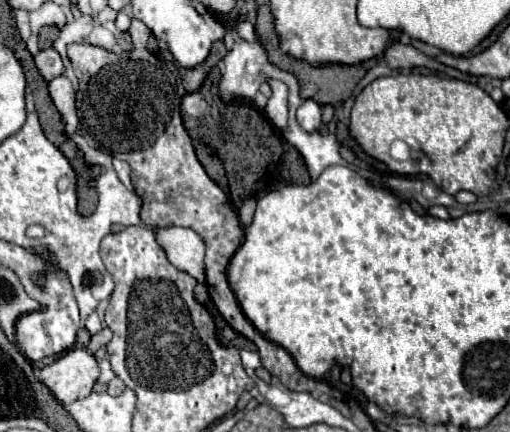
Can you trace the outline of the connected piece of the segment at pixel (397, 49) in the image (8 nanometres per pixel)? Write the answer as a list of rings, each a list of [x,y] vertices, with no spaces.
[[[393,43],[385,51],[385,61],[391,69],[409,69],[409,67],[429,67],[433,71],[443,71],[443,65],[437,63],[435,59],[427,57],[413,45],[403,45],[403,43]]]

